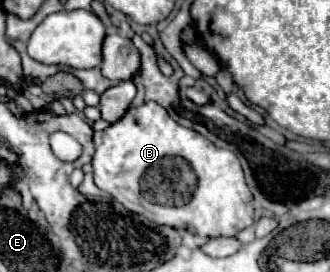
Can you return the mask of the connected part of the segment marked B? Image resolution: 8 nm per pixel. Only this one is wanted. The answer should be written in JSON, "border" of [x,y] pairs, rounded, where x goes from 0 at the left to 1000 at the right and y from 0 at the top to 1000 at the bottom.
{"border":[[[473,371],[394,393],[376,430],[339,452],[327,474],[285,482],[285,533],[285,673],[400,783],[436,790],[479,827],[558,835],[612,871],[709,871],[770,820],[764,710],[739,665],[721,577],[691,548],[655,540],[588,474],[564,474],[533,452]]]}

